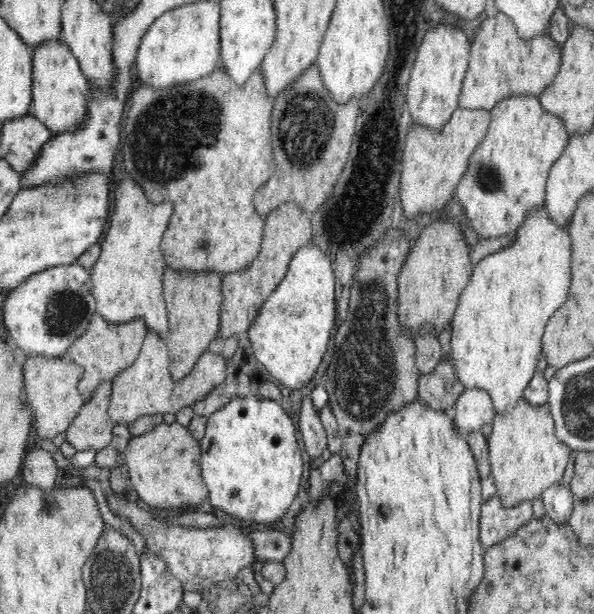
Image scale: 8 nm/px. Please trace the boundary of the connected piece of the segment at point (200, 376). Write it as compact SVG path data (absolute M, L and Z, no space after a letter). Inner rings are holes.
M147 330L144 336L138 359L132 366L120 371L112 383L112 394L108 407L108 415L115 425L132 425L140 417L155 414L173 414L187 405L202 400L212 388L216 388L226 376L226 362L222 354L206 351L194 364L192 370L184 378L173 379L169 372L167 346L155 330Z

